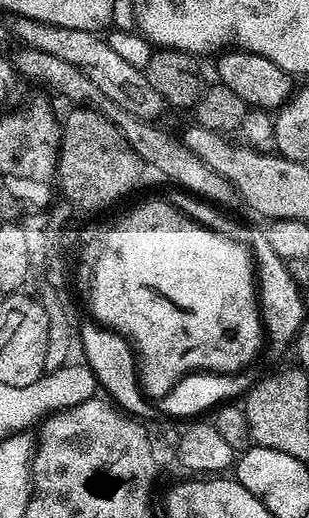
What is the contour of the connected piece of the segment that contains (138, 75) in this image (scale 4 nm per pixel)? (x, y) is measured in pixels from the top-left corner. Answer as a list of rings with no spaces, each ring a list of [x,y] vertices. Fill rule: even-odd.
[[[28,19],[21,40],[27,47],[44,51],[52,56],[66,60],[66,62],[83,71],[92,84],[98,88],[112,102],[116,102],[122,109],[135,115],[140,120],[154,122],[168,110],[166,100],[162,99],[152,84],[148,82],[146,73],[141,68],[129,65],[116,50],[112,50],[110,43],[101,35],[90,31],[56,27],[42,23],[39,20]]]

